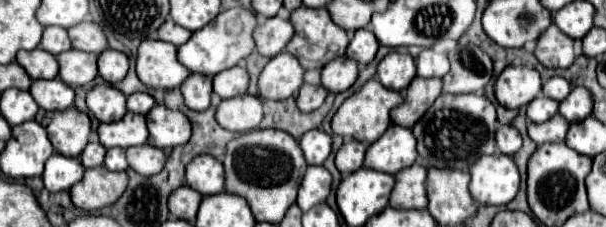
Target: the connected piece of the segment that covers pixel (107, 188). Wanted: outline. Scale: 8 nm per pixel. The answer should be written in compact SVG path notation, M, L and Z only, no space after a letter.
M107 167L87 169L83 179L71 187L71 201L75 207L93 211L113 205L127 189L127 173L113 173Z

